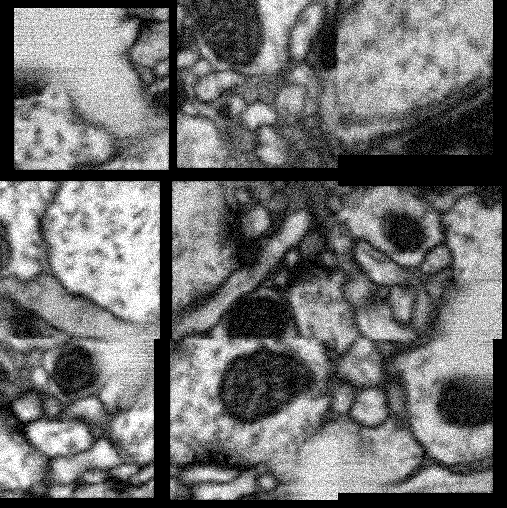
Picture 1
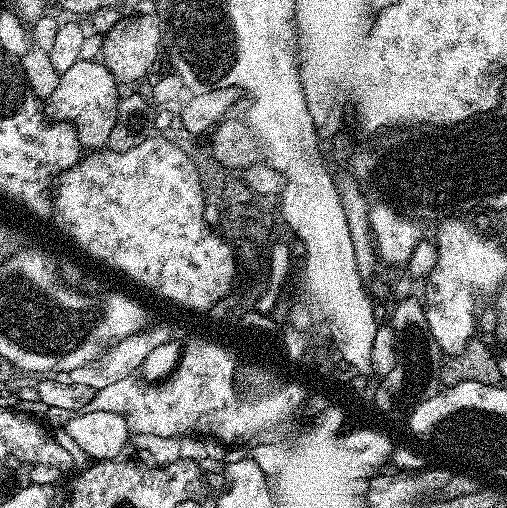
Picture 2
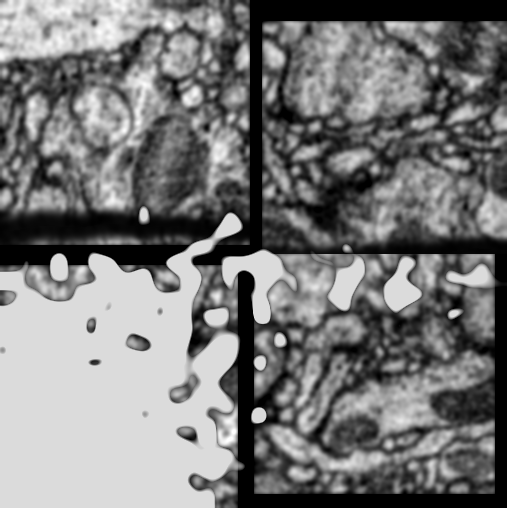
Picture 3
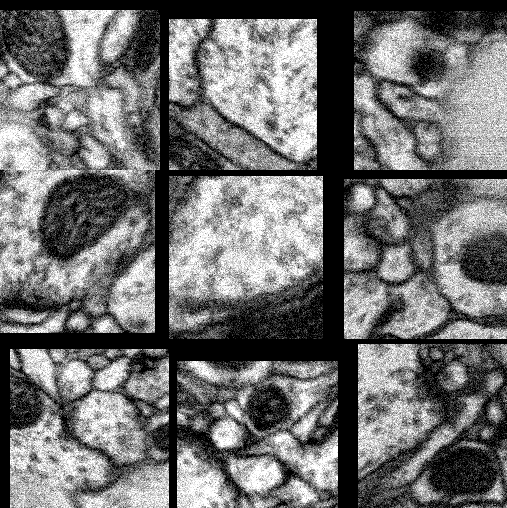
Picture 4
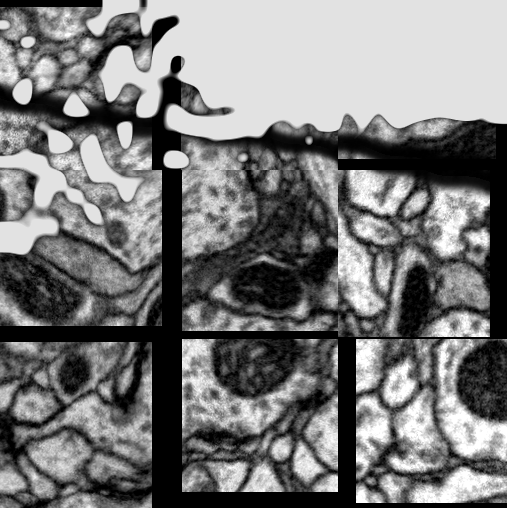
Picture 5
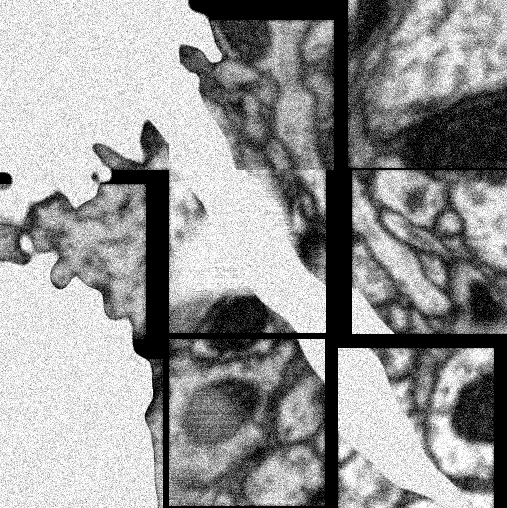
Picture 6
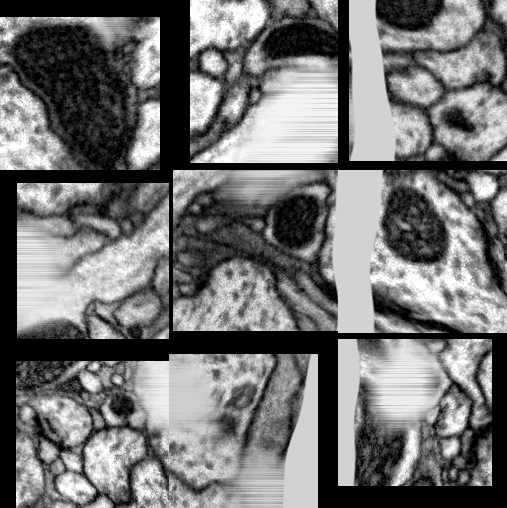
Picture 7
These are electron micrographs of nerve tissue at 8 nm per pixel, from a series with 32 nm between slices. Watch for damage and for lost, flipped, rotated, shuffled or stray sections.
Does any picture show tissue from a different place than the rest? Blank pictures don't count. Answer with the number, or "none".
3

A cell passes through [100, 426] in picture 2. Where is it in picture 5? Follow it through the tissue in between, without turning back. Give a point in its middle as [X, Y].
[62, 456]

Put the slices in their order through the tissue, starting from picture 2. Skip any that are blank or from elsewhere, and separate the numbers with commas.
2, 7, 5, 6, 4, 1

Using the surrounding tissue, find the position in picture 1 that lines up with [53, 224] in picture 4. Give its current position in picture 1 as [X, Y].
[230, 393]

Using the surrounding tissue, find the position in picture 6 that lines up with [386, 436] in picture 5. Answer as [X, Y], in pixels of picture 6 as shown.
[318, 483]

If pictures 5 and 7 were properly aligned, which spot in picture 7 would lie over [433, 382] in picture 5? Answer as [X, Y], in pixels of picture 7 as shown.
[418, 53]

